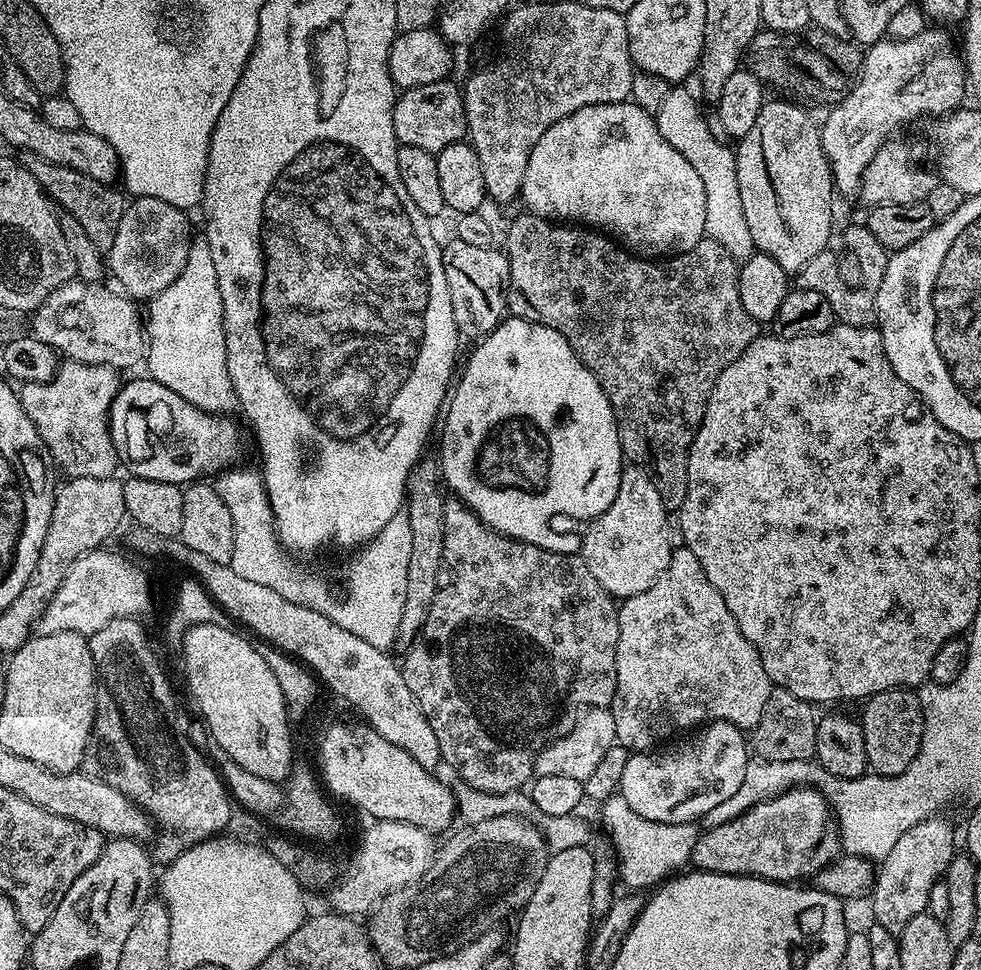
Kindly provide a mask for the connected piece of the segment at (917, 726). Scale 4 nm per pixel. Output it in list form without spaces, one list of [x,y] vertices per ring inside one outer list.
[[[891,688],[867,697],[863,701],[864,716],[859,717],[866,738],[866,758],[869,769],[878,776],[897,776],[914,762],[918,746],[922,746],[924,711],[920,697],[911,688]]]

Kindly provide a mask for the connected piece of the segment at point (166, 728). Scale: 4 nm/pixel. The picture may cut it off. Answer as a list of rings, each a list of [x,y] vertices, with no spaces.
[[[130,616],[118,618],[114,622],[106,622],[102,630],[87,637],[96,667],[96,717],[86,742],[82,771],[106,782],[106,786],[114,786],[114,790],[126,794],[126,798],[130,798],[152,817],[159,831],[160,828],[164,831],[160,837],[155,837],[155,859],[171,862],[201,840],[219,837],[223,833],[220,831],[232,820],[234,804],[212,761],[201,749],[199,752],[192,745],[188,737],[188,720],[172,693],[172,684],[140,623],[139,619]]]

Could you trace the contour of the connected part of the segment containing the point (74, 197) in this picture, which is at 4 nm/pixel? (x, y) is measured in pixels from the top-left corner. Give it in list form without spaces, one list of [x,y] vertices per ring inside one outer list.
[[[20,152],[18,159],[20,165],[30,170],[30,174],[34,174],[40,187],[63,211],[74,214],[74,218],[82,222],[90,242],[94,242],[100,253],[106,254],[110,246],[114,246],[114,234],[118,234],[118,222],[122,222],[122,214],[126,207],[126,196],[123,191],[115,192],[112,184],[103,184],[94,178],[86,178],[86,174],[78,174],[78,170],[70,170],[66,166],[46,162],[46,158],[38,154]]]

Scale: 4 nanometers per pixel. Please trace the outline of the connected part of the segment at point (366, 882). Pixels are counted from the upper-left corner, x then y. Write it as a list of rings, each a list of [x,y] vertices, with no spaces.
[[[380,818],[364,832],[364,837],[360,840],[360,845],[356,848],[356,853],[348,860],[348,865],[344,868],[344,873],[331,885],[332,893],[328,900],[331,911],[339,912],[341,916],[351,916],[353,918],[364,918],[371,913],[372,909],[380,904],[394,890],[414,882],[422,876],[432,865],[436,858],[438,840],[435,840],[424,828],[419,828],[419,823],[408,818]]]

